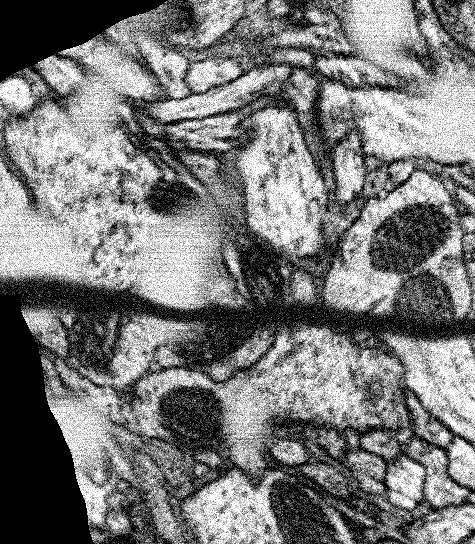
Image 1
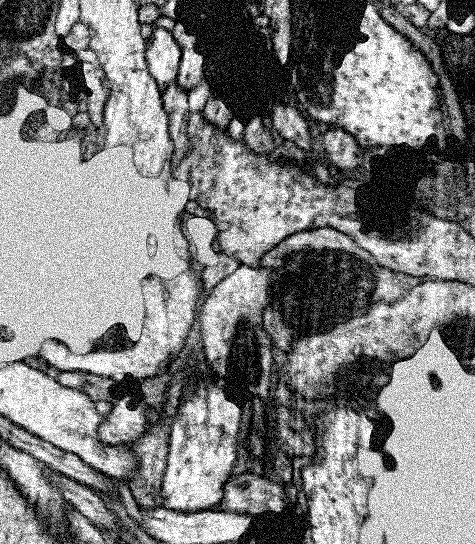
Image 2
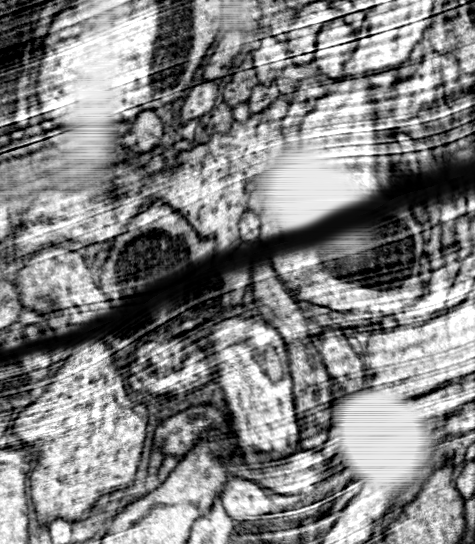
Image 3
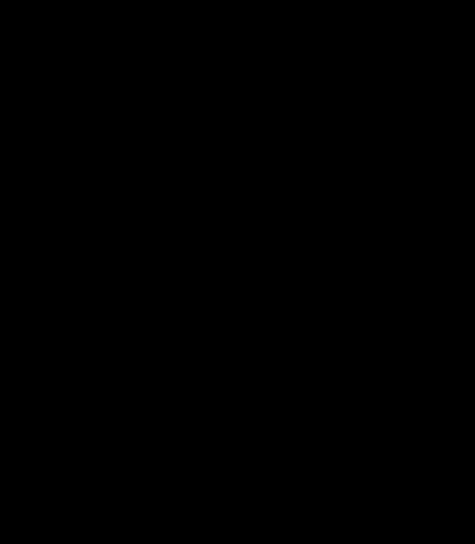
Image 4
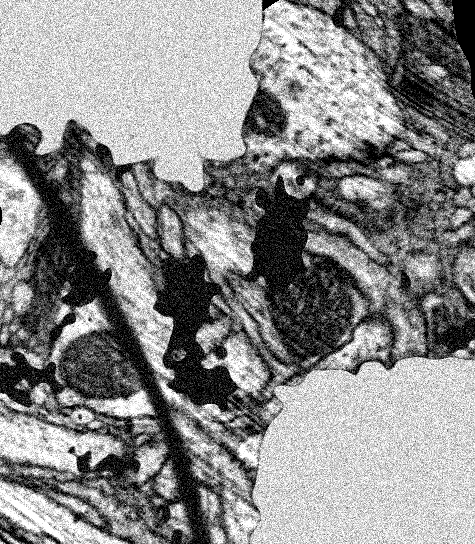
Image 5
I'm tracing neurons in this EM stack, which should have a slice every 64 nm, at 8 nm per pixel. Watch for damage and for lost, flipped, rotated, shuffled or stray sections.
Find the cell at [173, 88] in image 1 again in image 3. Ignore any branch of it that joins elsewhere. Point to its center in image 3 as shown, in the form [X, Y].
[208, 543]

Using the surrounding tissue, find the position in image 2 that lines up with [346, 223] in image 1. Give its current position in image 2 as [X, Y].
[155, 376]

